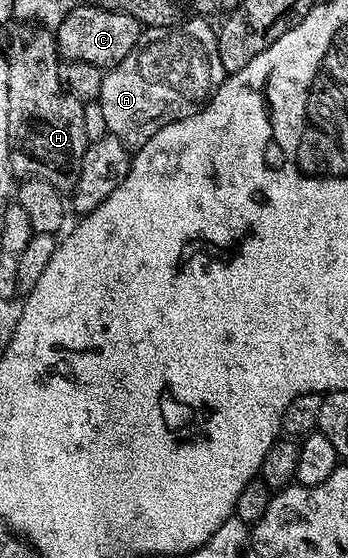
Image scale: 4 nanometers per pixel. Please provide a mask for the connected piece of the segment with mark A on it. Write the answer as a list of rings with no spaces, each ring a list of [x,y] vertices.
[[[190,18],[178,26],[151,26],[143,29],[132,52],[128,52],[128,56],[124,56],[118,66],[111,66],[103,73],[96,104],[104,112],[104,124],[113,137],[125,142],[127,147],[137,148],[160,132],[160,128],[192,116],[210,101],[228,76],[220,64],[218,31],[210,24],[205,18]]]

